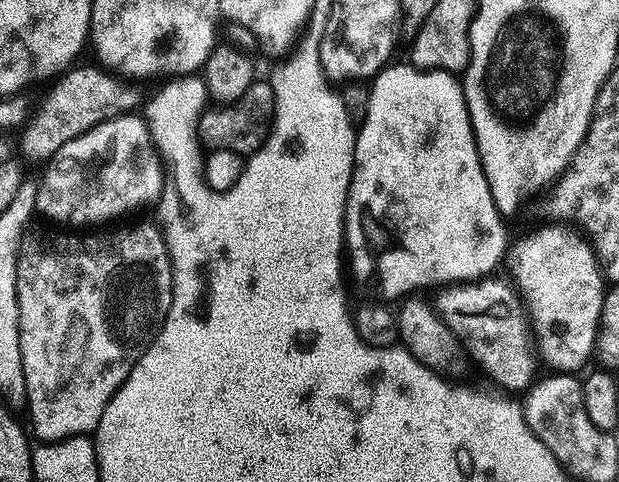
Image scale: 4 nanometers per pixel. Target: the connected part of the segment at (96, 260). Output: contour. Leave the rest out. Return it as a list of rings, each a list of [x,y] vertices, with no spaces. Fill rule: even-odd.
[[[157,223],[134,224],[131,228],[122,228],[119,232],[106,232],[103,236],[94,234],[66,234],[54,240],[54,252],[45,248],[38,240],[27,239],[18,255],[18,277],[16,292],[19,304],[19,342],[23,356],[24,382],[27,384],[27,405],[30,412],[30,424],[34,427],[37,439],[42,442],[67,440],[70,436],[84,436],[93,433],[100,418],[118,387],[128,378],[132,366],[144,354],[147,346],[156,338],[162,328],[164,318],[172,306],[172,266],[166,239]]]

